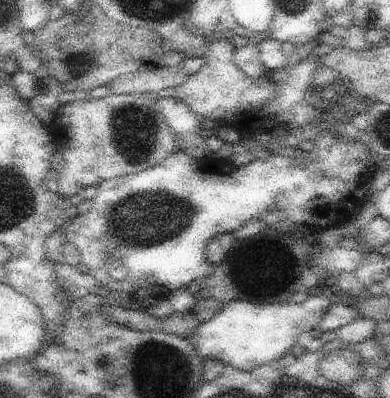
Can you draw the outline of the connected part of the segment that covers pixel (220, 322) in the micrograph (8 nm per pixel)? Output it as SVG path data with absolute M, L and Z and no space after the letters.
M314 292L314 295L308 295L308 298L297 303L275 303L258 304L251 301L236 300L227 303L212 319L198 325L196 333L190 337L192 345L196 347L198 355L202 359L214 359L222 361L224 365L233 365L240 371L250 371L257 367L277 362L280 357L288 354L299 341L299 336L305 332L312 332L322 321L328 307L330 299Z

